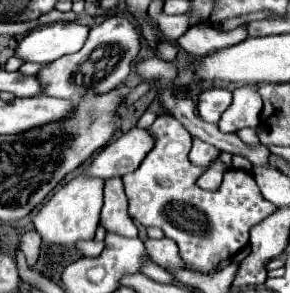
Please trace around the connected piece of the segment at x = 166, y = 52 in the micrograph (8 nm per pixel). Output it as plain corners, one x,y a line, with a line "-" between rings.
170,41
160,43
160,45
158,45
158,55
160,55
160,59
174,61
174,57
178,55
178,47
176,47
176,43
170,43

